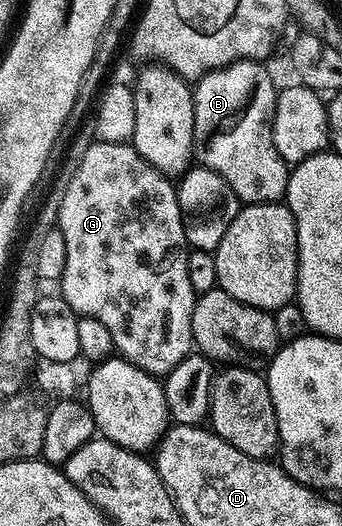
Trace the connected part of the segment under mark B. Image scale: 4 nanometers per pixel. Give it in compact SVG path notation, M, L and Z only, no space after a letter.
M234 61L199 77L193 86L193 156L201 168L220 174L239 202L248 205L281 202L291 171L272 139L270 123L279 90L274 89L274 81L264 66L257 61Z

